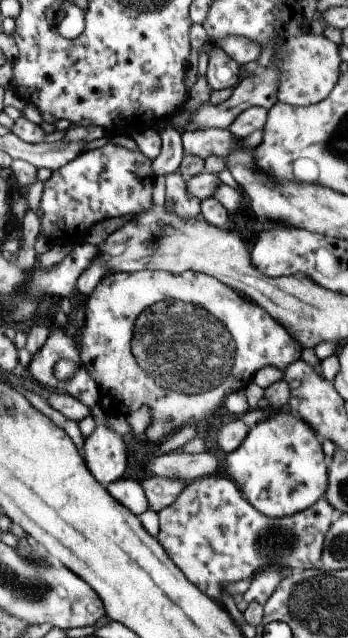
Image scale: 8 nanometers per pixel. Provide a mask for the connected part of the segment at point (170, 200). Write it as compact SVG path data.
M178 172L166 175L164 199L165 203L159 209L181 219L195 219L200 214L200 200L189 194L185 179Z

